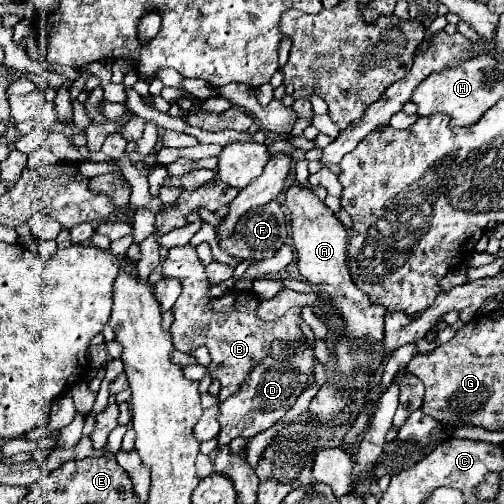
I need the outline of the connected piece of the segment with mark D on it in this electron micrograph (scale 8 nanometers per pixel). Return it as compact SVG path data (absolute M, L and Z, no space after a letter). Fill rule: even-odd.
M296 341L296 351L290 355L280 343L272 345L272 355L250 371L250 379L230 399L220 403L218 423L222 427L218 435L218 449L226 447L234 437L254 437L256 433L272 427L294 403L294 399L306 389L306 379L314 373L314 351L310 343Z

